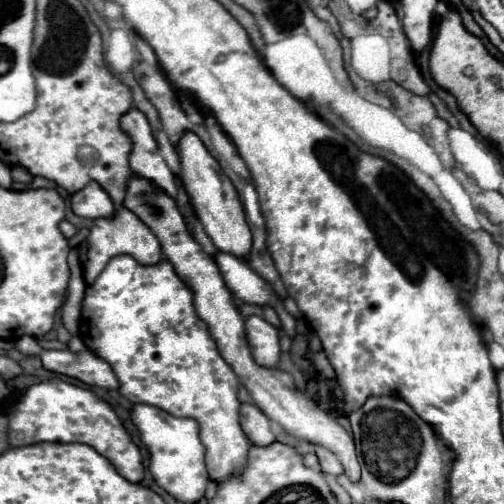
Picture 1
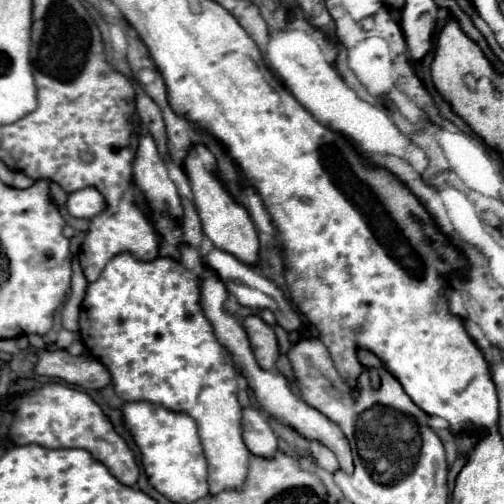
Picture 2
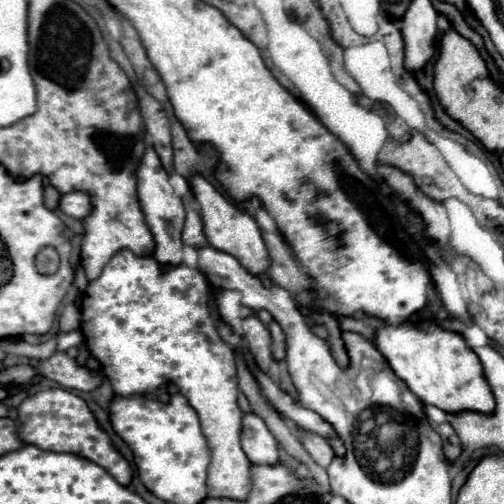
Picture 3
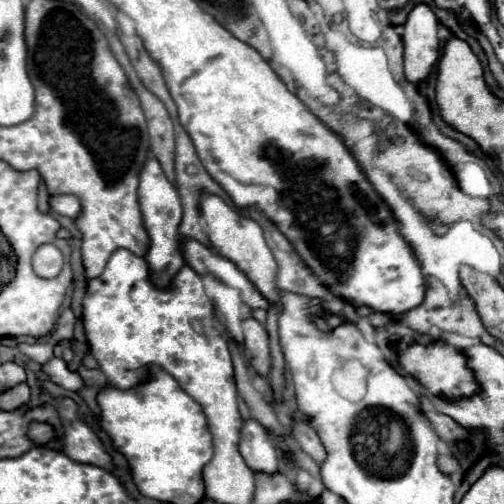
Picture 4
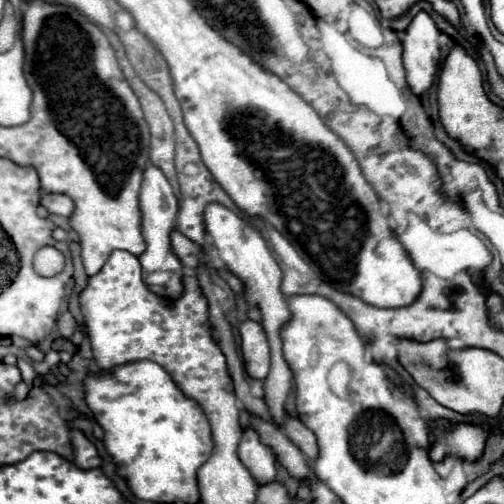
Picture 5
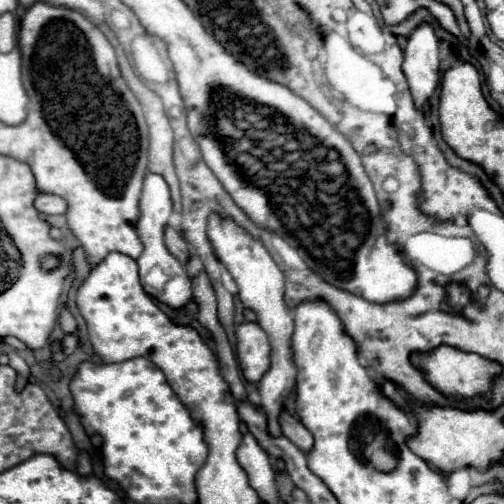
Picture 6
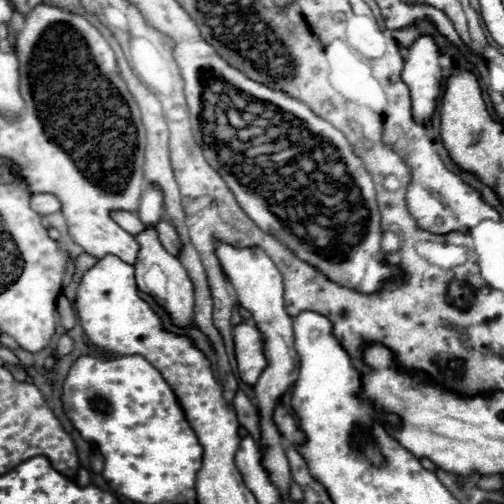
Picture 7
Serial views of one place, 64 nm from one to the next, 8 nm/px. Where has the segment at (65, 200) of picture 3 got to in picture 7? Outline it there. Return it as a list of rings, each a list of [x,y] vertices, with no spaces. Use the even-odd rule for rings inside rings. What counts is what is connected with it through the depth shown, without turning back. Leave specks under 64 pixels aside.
[[[32,194],[30,208],[38,214],[52,214],[60,210],[60,202],[52,194]]]

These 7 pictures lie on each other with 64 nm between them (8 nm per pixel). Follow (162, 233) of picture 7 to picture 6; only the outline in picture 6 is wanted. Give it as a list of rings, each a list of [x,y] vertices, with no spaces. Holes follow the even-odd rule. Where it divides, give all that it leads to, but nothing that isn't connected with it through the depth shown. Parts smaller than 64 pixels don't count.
[[[166,226],[164,228],[164,244],[172,252],[172,256],[176,256],[182,264],[186,264],[192,250],[190,250],[188,242],[182,238],[182,234],[178,230],[174,230],[172,226]]]

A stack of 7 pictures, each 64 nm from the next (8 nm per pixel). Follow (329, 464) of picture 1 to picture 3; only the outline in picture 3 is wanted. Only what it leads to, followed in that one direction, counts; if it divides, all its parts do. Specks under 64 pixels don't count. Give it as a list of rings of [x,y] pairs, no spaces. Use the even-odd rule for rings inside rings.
[[[304,430],[304,432],[300,432],[300,436],[302,436],[302,444],[304,444],[306,452],[314,458],[314,462],[318,462],[322,468],[326,468],[332,462],[332,458],[334,458],[332,446],[322,436],[318,436],[314,432],[308,434]]]

